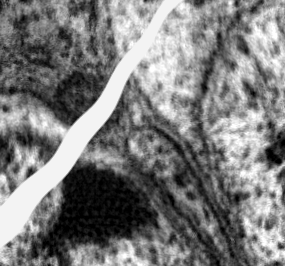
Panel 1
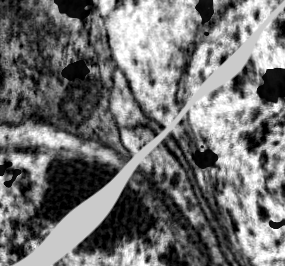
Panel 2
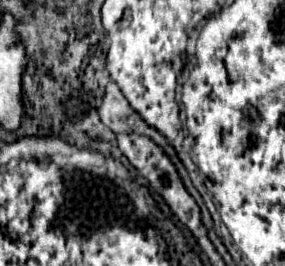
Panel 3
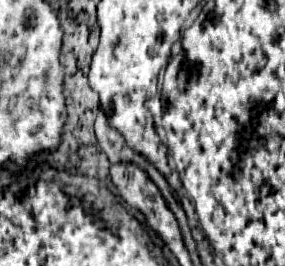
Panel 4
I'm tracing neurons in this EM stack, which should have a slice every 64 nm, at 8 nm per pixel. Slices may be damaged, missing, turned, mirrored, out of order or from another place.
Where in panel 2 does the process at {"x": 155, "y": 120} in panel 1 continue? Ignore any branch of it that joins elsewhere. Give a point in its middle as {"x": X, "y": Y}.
{"x": 128, "y": 112}

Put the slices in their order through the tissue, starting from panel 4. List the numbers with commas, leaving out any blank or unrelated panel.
4, 3, 2, 1

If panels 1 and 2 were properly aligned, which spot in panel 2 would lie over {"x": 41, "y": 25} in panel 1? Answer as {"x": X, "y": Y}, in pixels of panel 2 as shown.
{"x": 38, "y": 23}

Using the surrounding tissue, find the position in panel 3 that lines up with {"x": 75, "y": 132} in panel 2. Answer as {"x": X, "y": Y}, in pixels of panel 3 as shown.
{"x": 77, "y": 136}

